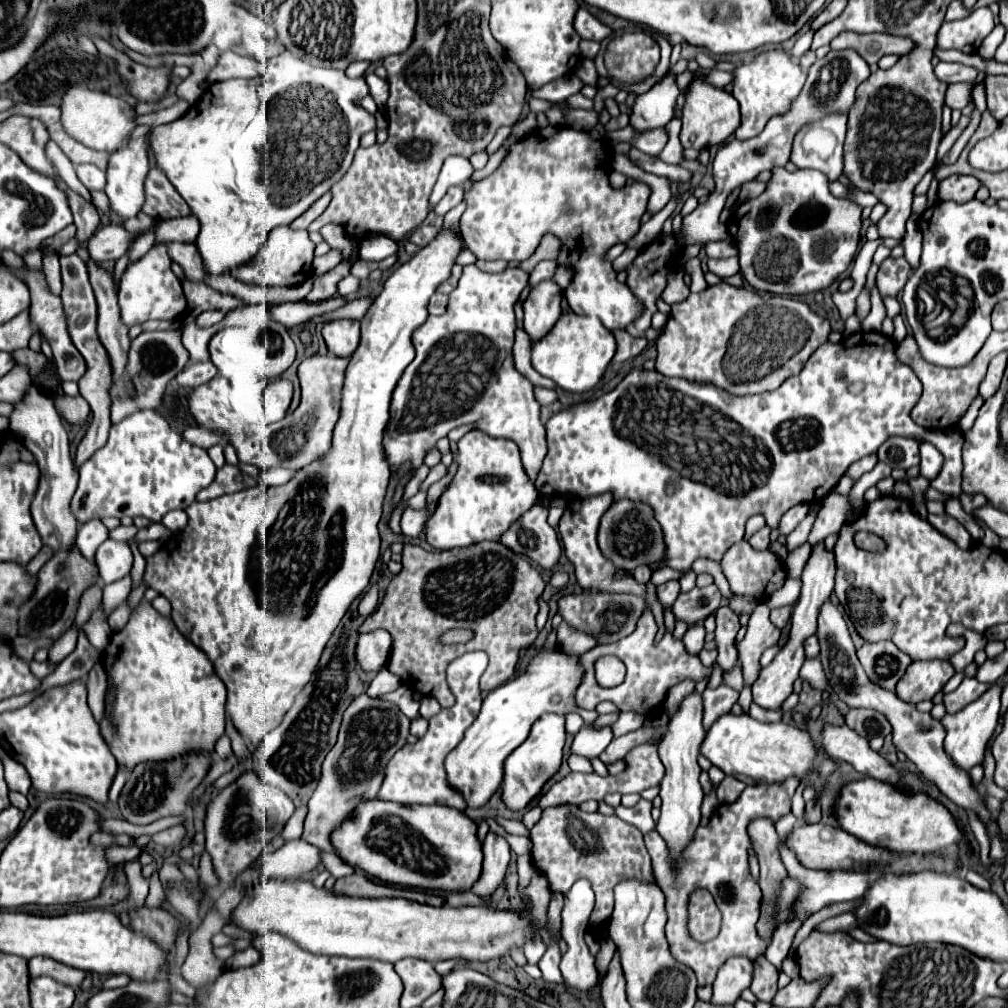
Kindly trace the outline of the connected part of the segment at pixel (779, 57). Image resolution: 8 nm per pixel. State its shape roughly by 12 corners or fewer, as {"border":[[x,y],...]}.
{"border":[[789,53],[741,63],[733,97],[737,139],[783,115],[807,79]]}

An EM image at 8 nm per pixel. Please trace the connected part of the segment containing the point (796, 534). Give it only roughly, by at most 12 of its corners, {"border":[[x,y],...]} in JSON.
{"border":[[811,503],[807,517],[787,535],[787,551],[809,537],[819,503]]}

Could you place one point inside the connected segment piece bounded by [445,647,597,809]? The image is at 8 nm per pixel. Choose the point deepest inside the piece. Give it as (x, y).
(475, 767)

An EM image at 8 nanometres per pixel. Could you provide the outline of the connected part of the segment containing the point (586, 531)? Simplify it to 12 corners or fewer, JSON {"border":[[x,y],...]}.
{"border":[[613,495],[573,499],[559,521],[581,587],[645,597],[645,585],[619,571],[597,547]]}

